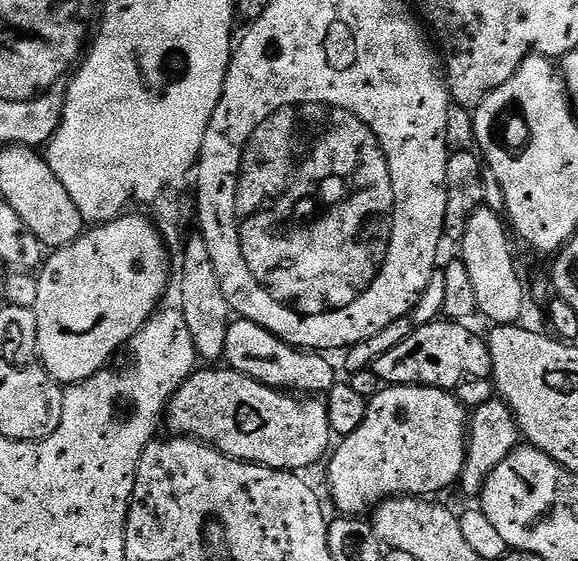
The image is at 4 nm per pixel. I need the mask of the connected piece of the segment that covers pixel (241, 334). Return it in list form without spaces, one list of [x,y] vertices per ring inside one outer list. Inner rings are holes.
[[[233,320],[225,336],[223,355],[228,369],[238,370],[248,378],[254,378],[265,386],[286,392],[327,392],[335,384],[333,366],[321,352],[306,352],[295,346],[288,346],[282,338],[276,338],[259,324],[244,320]]]

